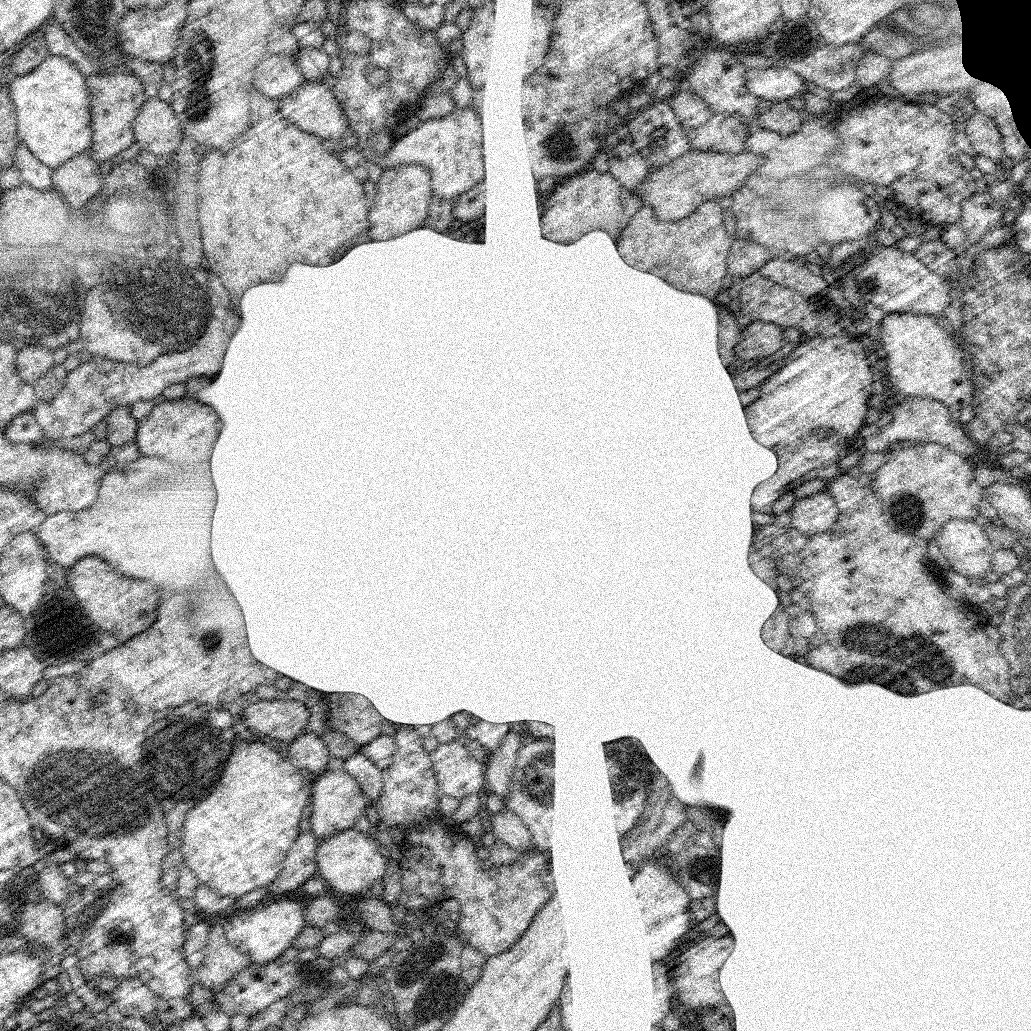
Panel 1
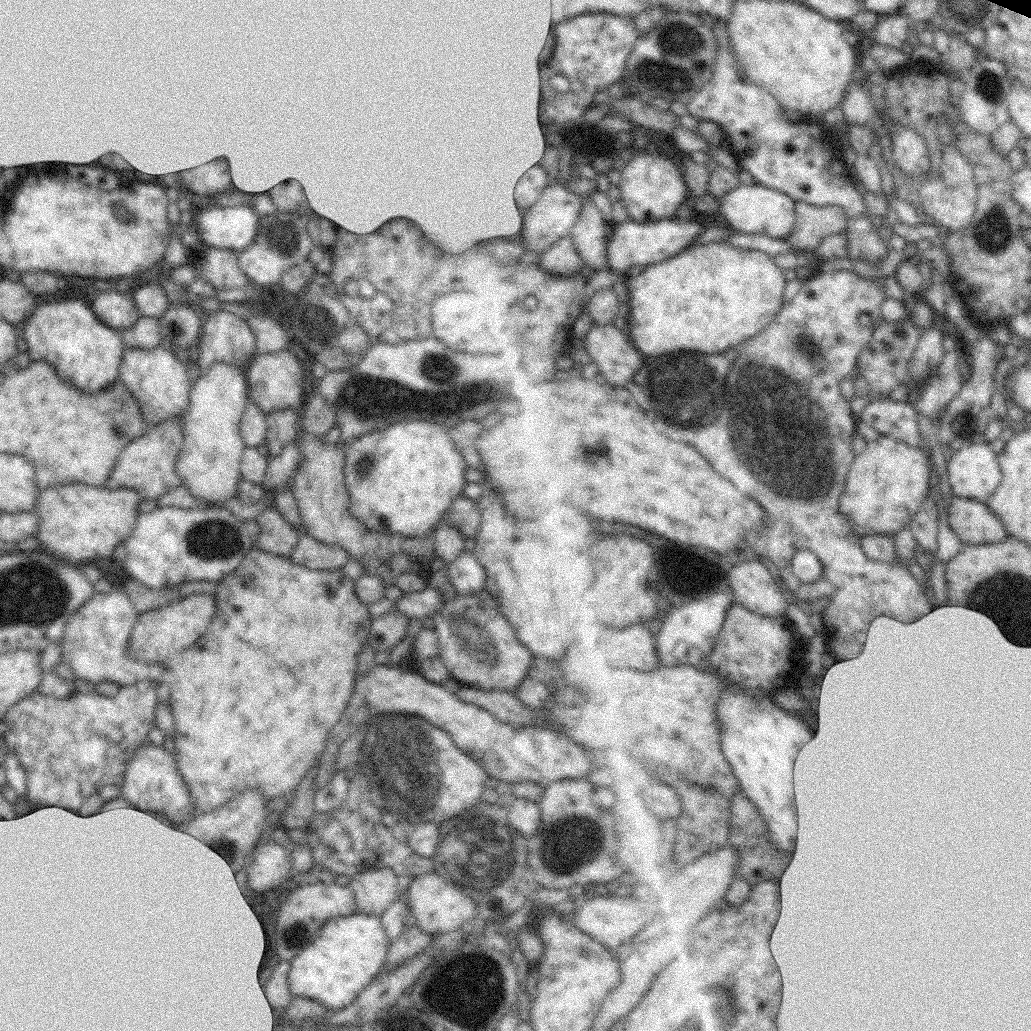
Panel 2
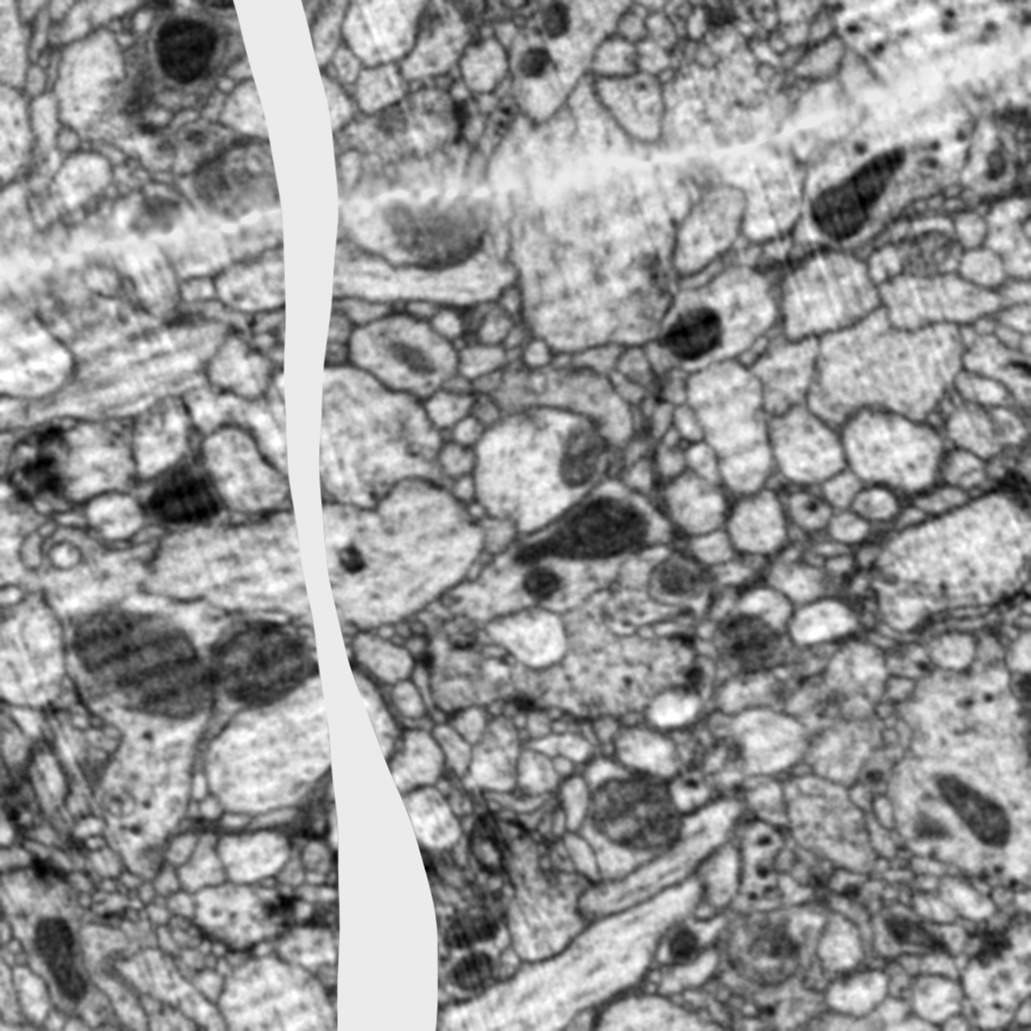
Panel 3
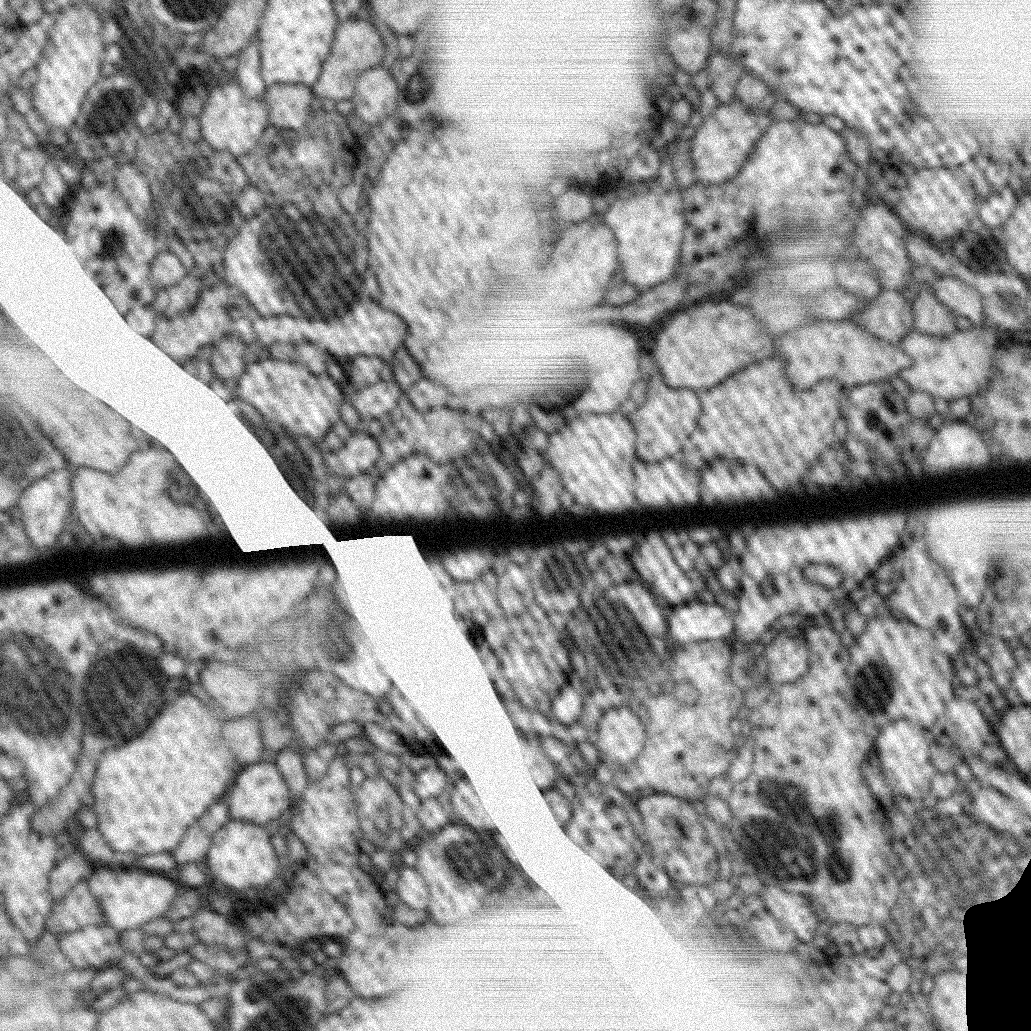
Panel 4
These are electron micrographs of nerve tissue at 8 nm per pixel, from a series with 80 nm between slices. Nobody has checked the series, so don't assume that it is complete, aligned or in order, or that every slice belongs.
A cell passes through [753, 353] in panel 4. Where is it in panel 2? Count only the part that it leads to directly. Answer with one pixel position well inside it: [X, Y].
[78, 521]

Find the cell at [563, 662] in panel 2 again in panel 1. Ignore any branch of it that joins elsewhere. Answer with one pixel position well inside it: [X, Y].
[62, 481]

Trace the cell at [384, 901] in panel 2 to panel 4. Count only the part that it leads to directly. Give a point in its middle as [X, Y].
[290, 107]

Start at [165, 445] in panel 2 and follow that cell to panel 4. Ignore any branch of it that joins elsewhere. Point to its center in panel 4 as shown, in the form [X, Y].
[660, 426]

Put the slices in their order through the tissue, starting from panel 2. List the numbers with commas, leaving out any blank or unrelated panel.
2, 3, 1, 4

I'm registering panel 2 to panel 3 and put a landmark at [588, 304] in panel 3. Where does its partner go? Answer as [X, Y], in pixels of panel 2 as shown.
[297, 616]

